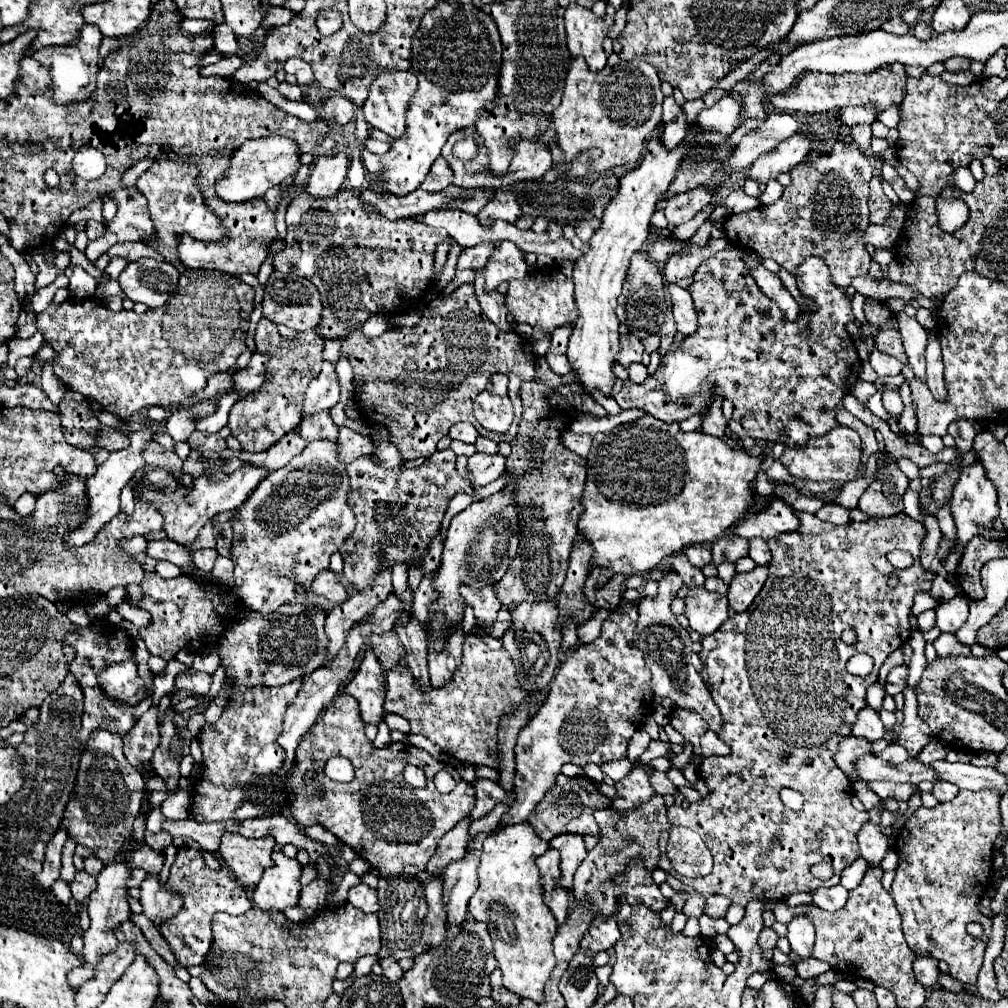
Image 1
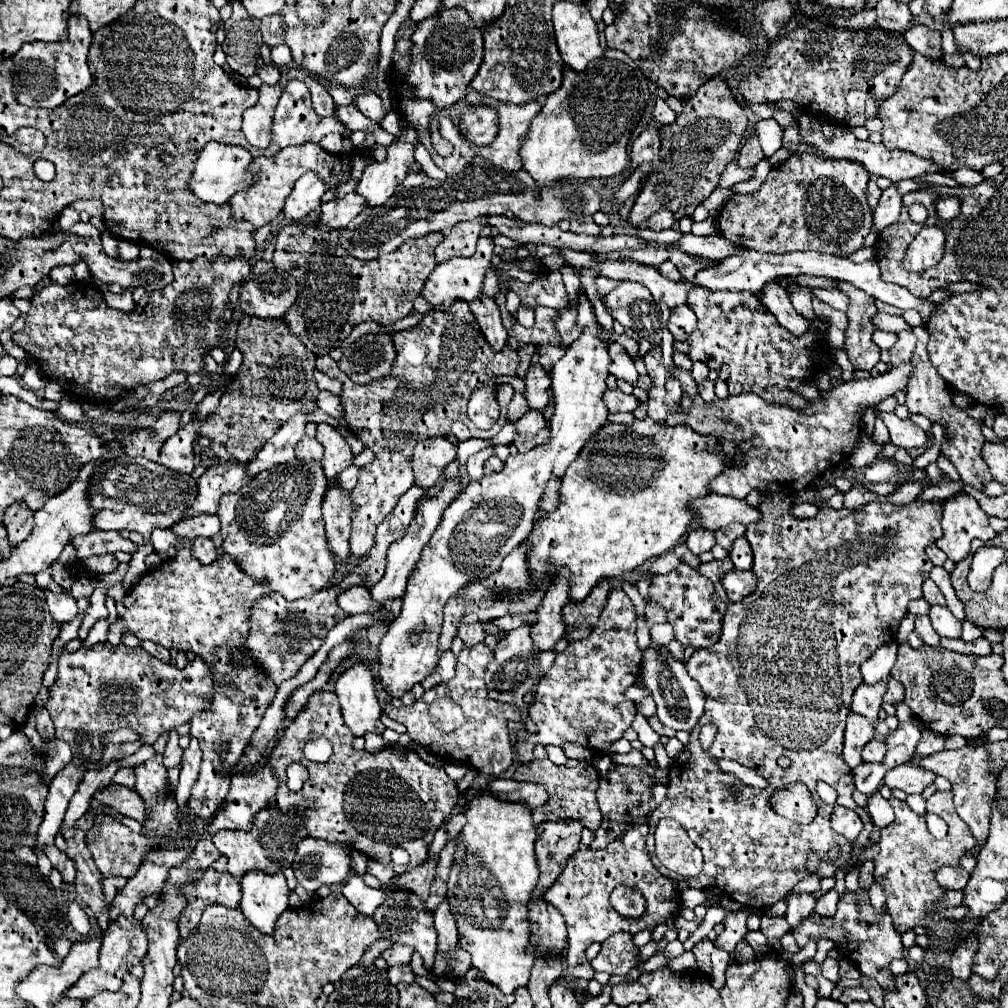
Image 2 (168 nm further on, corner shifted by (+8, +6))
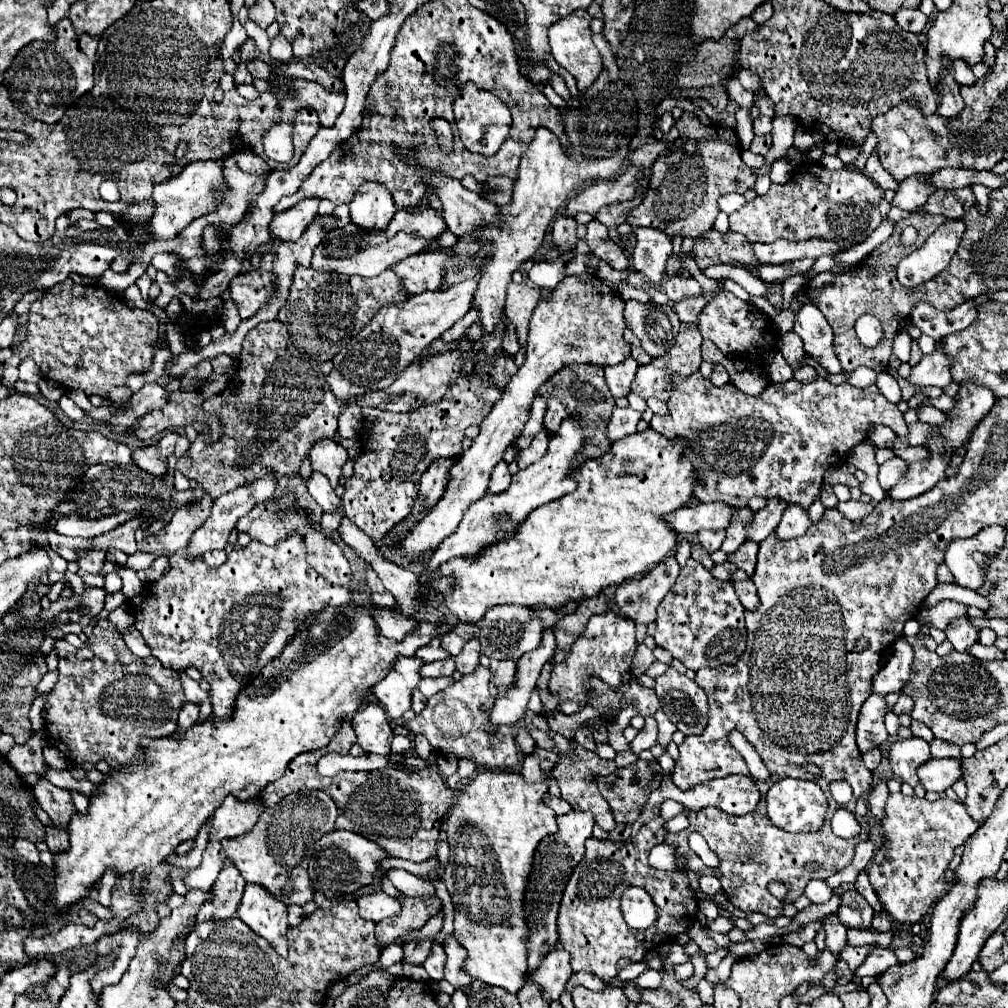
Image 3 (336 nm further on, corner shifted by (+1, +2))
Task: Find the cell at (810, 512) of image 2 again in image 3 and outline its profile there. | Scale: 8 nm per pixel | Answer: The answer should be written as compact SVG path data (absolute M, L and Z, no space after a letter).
M791 504L783 512L783 518L775 528L775 532L779 534L779 538L795 538L795 536L803 536L811 528L811 524L813 522L809 518L809 512L801 506Z

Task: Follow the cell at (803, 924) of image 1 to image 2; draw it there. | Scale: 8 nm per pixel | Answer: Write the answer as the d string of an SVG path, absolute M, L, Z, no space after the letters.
M794 892L788 900L788 924L792 928L796 928L804 918L808 918L808 914L814 910L816 906L816 896L810 892Z

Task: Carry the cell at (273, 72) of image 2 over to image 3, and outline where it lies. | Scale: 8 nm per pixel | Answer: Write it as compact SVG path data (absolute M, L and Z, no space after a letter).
M253 60L249 64L249 72L255 76L255 78L271 78L271 64L267 64L265 60Z

